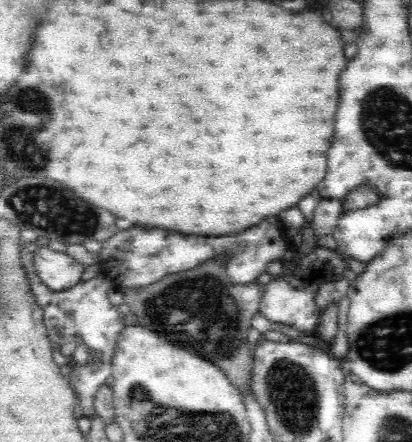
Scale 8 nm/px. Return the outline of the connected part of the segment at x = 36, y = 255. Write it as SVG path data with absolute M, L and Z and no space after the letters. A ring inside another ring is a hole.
M50 247L37 248L32 253L31 273L52 292L66 291L78 284L84 265L63 252Z

